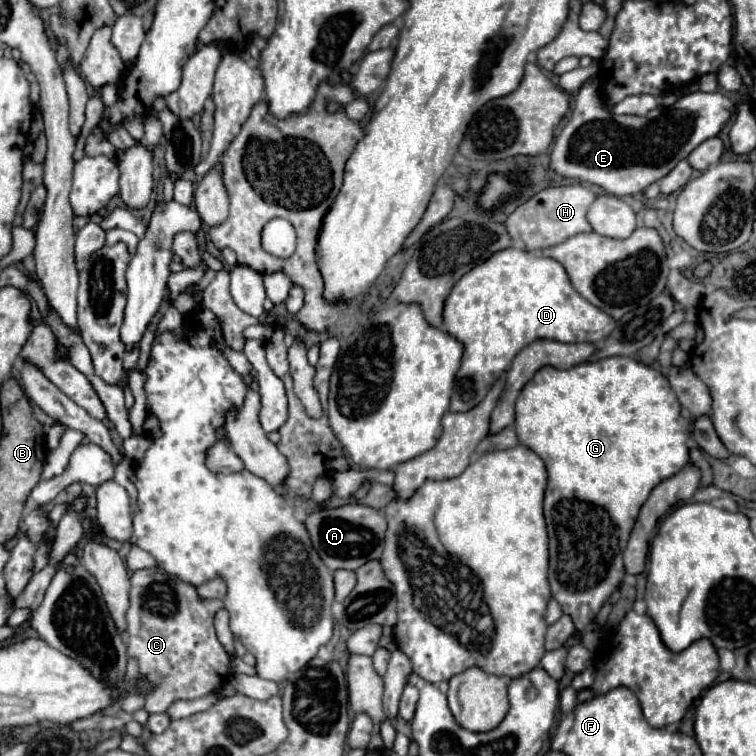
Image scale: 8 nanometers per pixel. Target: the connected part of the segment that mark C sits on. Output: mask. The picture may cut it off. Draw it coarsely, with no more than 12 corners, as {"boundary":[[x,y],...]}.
{"boundary":[[160,567],[132,573],[128,657],[144,709],[218,691],[220,599]]}

